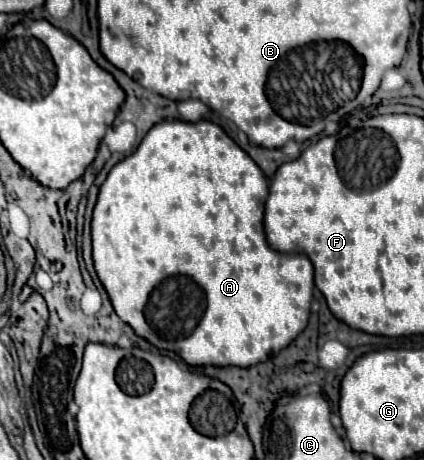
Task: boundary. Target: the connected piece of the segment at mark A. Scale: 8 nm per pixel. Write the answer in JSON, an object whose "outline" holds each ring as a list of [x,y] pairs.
{"outline":[[[175,119],[175,121],[161,121],[153,125],[149,133],[143,137],[141,145],[109,171],[107,179],[99,189],[99,197],[97,197],[97,205],[91,221],[95,269],[109,293],[109,299],[117,315],[125,323],[129,323],[137,335],[145,337],[149,343],[153,343],[159,349],[175,351],[189,365],[251,367],[255,363],[275,357],[281,349],[285,349],[307,327],[307,321],[309,321],[311,295],[315,287],[313,263],[303,253],[279,253],[269,247],[265,239],[265,227],[263,227],[267,193],[269,193],[269,185],[267,185],[265,173],[219,125],[207,119],[201,119],[197,123]]]}

